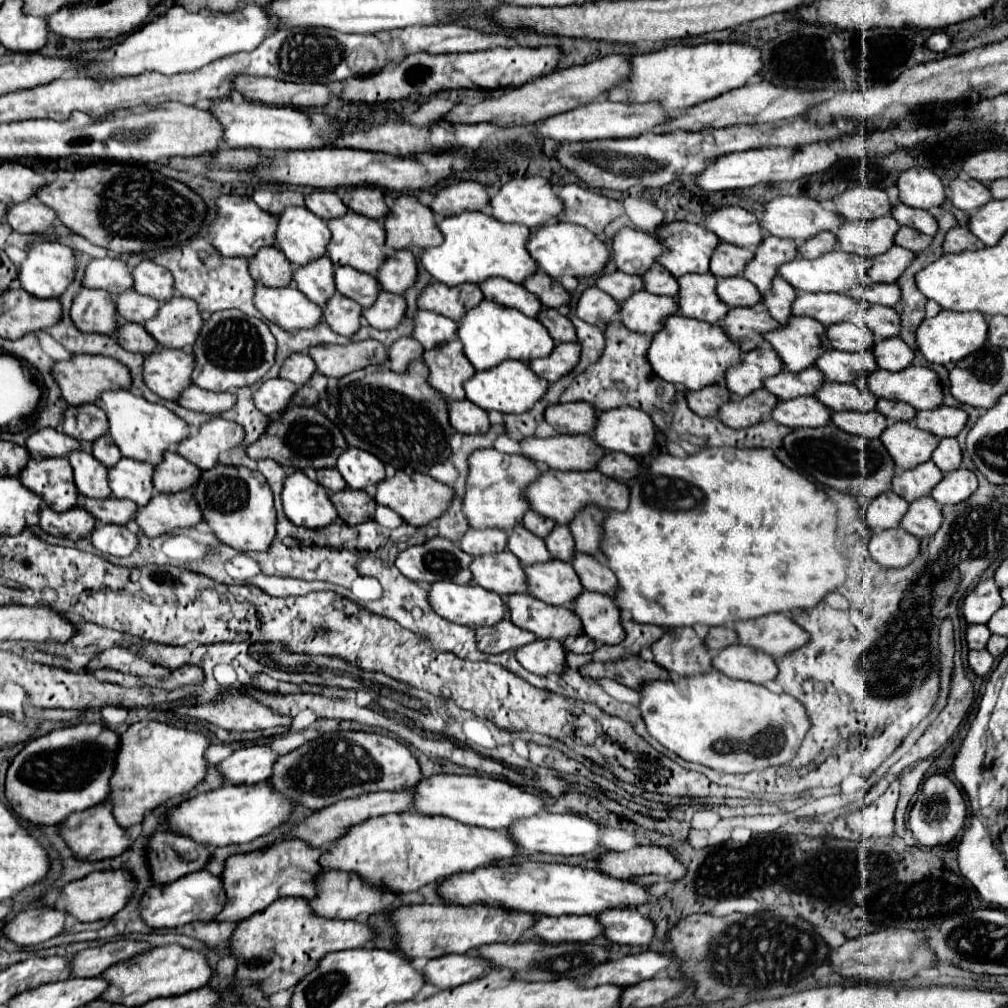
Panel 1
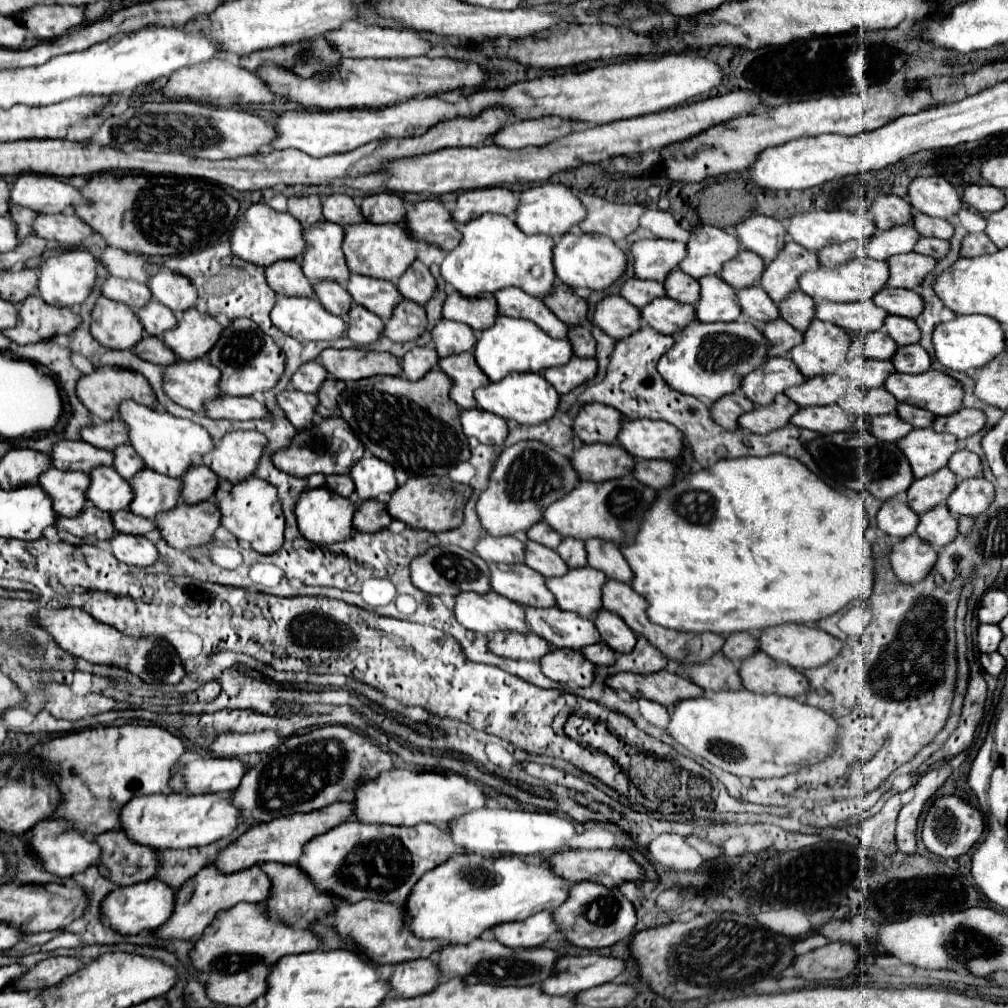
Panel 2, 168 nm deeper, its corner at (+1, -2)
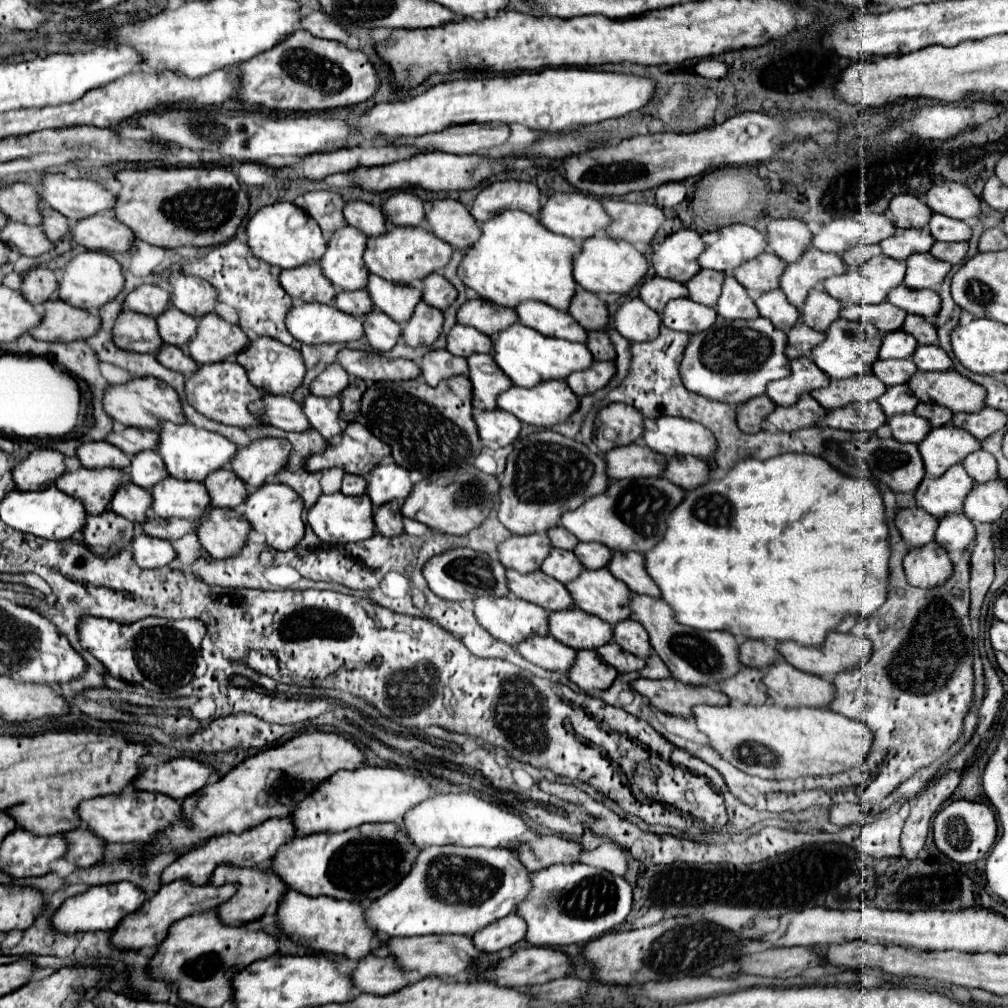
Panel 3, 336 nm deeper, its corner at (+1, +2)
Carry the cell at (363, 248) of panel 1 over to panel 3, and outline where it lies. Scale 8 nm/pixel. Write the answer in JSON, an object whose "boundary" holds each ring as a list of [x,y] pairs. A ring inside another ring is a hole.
{"boundary":[[[392,226],[380,236],[368,238],[366,252],[364,252],[364,264],[370,270],[370,274],[376,274],[390,282],[402,282],[410,284],[416,280],[422,280],[426,274],[442,270],[452,256],[452,246],[428,232],[426,226]]]}

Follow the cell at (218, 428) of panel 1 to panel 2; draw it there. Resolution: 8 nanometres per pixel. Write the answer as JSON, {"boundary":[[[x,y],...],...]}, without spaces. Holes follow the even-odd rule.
{"boundary":[[[230,432],[204,456],[204,464],[222,480],[236,484],[256,472],[264,446],[266,436],[260,432]]]}

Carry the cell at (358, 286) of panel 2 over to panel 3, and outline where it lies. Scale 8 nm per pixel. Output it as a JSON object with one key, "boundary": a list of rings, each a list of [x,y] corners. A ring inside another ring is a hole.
{"boundary":[[[374,274],[368,276],[366,292],[370,294],[374,306],[380,312],[388,314],[398,324],[404,324],[404,320],[408,320],[408,316],[412,314],[412,308],[416,308],[416,304],[422,298],[422,292],[418,286],[414,288],[410,284],[388,282]]]}

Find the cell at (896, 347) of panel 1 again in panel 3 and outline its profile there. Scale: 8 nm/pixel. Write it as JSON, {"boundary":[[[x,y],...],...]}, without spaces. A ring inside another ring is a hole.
{"boundary":[[[918,346],[912,354],[912,362],[918,370],[950,370],[952,360],[940,346]]]}

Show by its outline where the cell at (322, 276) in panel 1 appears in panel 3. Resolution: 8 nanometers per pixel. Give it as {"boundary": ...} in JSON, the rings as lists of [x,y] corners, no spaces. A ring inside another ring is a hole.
{"boundary":[[[342,290],[336,294],[334,298],[334,306],[346,314],[352,314],[352,316],[364,316],[372,310],[372,300],[368,296],[366,290]]]}

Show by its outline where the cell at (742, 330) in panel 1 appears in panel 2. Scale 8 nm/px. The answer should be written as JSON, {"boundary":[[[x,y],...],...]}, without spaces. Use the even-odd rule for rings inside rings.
{"boundary":[[[778,318],[774,322],[768,322],[762,332],[766,334],[766,338],[772,342],[772,348],[768,352],[768,356],[782,356],[788,354],[800,340],[804,340],[804,334],[798,332],[796,328],[792,328],[786,320]]]}

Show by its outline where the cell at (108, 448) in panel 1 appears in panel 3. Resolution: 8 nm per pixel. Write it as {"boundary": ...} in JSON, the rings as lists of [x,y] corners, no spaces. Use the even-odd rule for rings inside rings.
{"boundary":[[[156,450],[138,452],[130,460],[132,460],[130,482],[136,484],[136,486],[142,486],[142,488],[150,490],[156,480],[162,480],[162,476],[168,476],[168,472],[164,468],[164,462],[160,460]]]}

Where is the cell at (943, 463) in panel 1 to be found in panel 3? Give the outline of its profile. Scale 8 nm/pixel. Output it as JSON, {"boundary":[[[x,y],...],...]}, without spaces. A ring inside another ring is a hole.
{"boundary":[[[976,450],[976,452],[968,454],[962,460],[962,466],[968,472],[968,476],[974,478],[974,482],[988,482],[988,480],[998,478],[996,458],[986,450]]]}

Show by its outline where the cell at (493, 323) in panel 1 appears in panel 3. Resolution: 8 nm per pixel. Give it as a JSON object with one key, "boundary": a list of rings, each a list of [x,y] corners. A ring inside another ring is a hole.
{"boundary":[[[520,322],[498,332],[494,346],[492,346],[492,358],[496,360],[498,368],[516,386],[532,386],[542,380],[554,380],[554,378],[564,380],[564,376],[568,376],[580,368],[588,368],[588,364],[592,364],[592,354],[588,352],[586,344],[570,342],[570,340],[562,340],[562,338],[550,338]]]}

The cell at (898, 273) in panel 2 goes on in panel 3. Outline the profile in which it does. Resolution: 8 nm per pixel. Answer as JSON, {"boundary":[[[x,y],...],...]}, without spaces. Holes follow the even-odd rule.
{"boundary":[[[932,254],[908,256],[904,284],[908,288],[914,288],[914,290],[936,288],[944,280],[944,276],[950,272],[950,268],[952,266],[948,262],[938,260]]]}

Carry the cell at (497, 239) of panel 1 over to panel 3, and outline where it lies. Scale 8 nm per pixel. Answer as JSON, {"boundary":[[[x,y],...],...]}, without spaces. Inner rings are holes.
{"boundary":[[[504,210],[494,218],[482,222],[482,236],[464,254],[458,266],[458,278],[478,292],[480,298],[514,308],[520,300],[542,300],[554,308],[566,310],[574,296],[576,284],[572,280],[572,256],[580,244],[544,230],[544,226],[530,214],[520,210]]]}

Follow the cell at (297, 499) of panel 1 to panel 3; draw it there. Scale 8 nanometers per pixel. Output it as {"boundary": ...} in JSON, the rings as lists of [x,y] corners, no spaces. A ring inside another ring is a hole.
{"boundary":[[[342,492],[336,494],[322,494],[318,502],[308,510],[308,524],[312,526],[314,534],[326,544],[346,544],[346,542],[360,542],[374,534],[372,524],[372,500],[366,494],[362,496],[344,496]]]}

